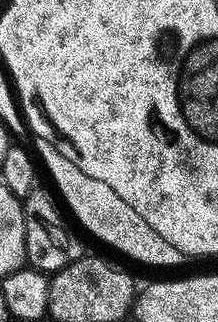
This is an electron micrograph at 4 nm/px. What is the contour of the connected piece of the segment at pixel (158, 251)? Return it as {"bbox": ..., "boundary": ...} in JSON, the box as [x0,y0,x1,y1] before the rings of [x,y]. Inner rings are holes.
{"bbox":[31,132,179,268],"boundary":[[[32,132],[31,133],[32,139],[35,141],[35,146],[37,146],[36,151],[39,153],[41,151],[41,156],[45,159],[45,164],[49,167],[49,172],[53,175],[53,180],[57,183],[56,191],[59,193],[60,199],[63,201],[65,199],[64,207],[68,209],[70,208],[73,211],[73,216],[75,219],[78,220],[79,223],[82,224],[83,227],[86,228],[87,231],[90,232],[91,235],[94,236],[97,240],[102,240],[105,244],[110,244],[111,247],[114,248],[117,252],[122,252],[125,256],[130,256],[133,260],[138,260],[141,264],[162,264],[165,268],[173,268],[174,266],[179,266],[179,250],[177,250],[176,245],[172,244],[172,241],[167,240],[165,236],[162,236],[161,232],[158,232],[157,228],[153,227],[153,224],[150,224],[149,220],[146,220],[145,216],[141,215],[141,212],[137,210],[133,210],[131,206],[129,206],[128,201],[123,200],[123,198],[119,198],[121,196],[121,192],[117,192],[117,188],[113,188],[113,184],[105,184],[105,180],[100,180],[98,176],[93,176],[93,172],[85,172],[85,168],[81,168],[81,164],[77,164],[77,160],[73,160],[73,156],[65,156],[65,152],[61,152],[61,148],[57,148],[57,144],[53,144],[53,140],[49,140],[49,136],[41,136],[41,132]]]}

